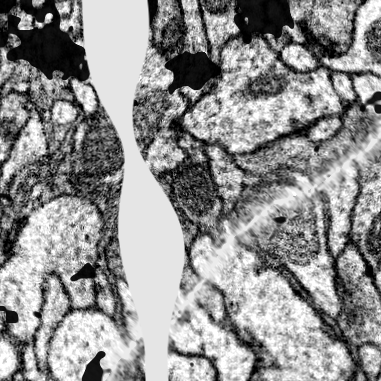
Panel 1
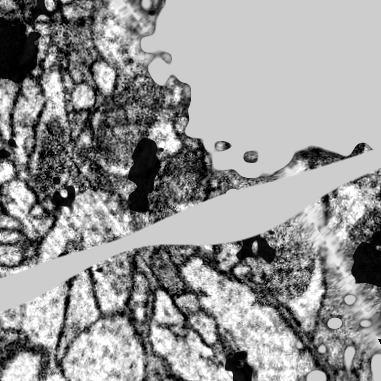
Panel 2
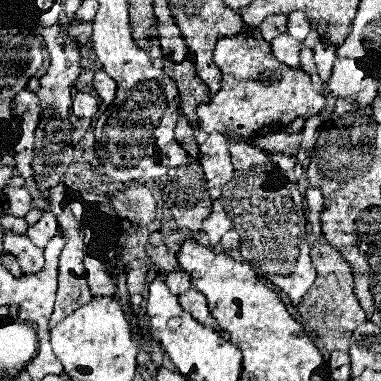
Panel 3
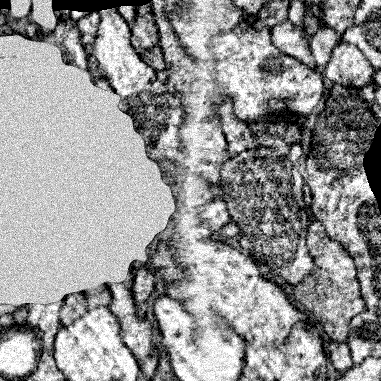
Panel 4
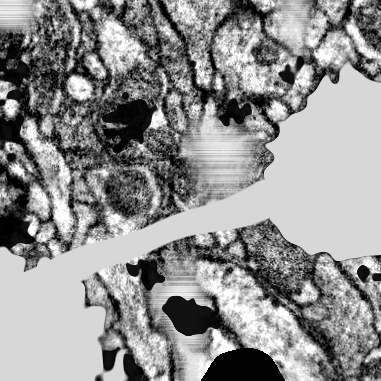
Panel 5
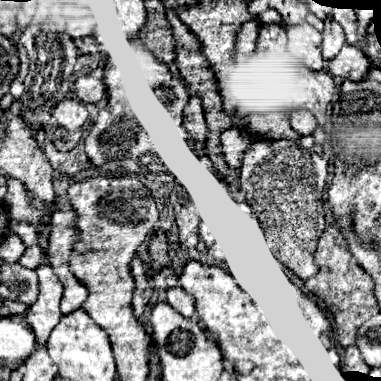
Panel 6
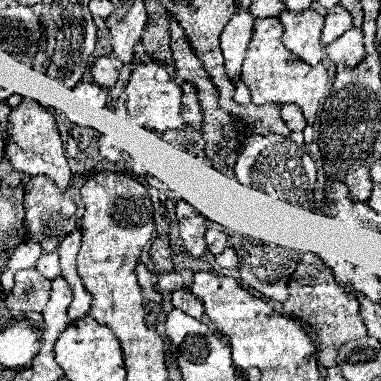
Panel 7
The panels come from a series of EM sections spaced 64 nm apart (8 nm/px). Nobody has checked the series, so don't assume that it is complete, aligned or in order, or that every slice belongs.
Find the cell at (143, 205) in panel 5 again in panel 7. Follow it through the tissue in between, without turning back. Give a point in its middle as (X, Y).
(118, 213)

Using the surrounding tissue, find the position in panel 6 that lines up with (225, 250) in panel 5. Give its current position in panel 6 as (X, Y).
(206, 249)

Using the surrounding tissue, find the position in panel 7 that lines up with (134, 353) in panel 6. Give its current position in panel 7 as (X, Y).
(145, 357)

